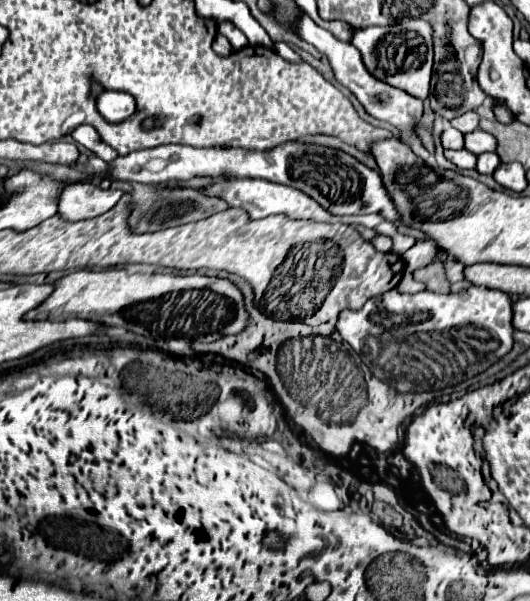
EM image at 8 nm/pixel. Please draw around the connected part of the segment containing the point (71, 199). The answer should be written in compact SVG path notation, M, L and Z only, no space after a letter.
M76 183L64 189L58 205L58 213L66 221L82 221L82 219L92 219L96 215L102 215L110 211L124 191L114 191L114 189L100 189L94 185L86 183Z

